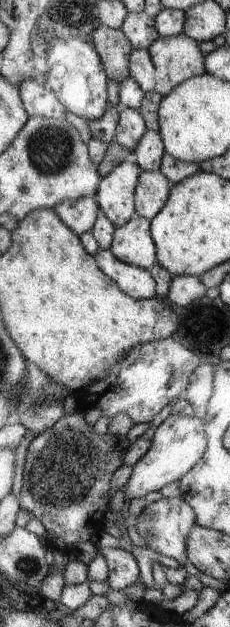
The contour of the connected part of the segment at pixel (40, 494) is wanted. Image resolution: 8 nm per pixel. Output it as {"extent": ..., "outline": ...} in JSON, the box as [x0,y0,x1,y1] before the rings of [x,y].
{"extent":[20,412,130,551],"outline":[[[78,412],[62,416],[50,429],[34,436],[28,446],[26,463],[24,463],[20,503],[21,509],[30,511],[46,527],[49,534],[45,541],[51,551],[54,550],[52,547],[54,537],[62,539],[68,550],[75,551],[78,543],[90,541],[92,535],[105,530],[104,514],[110,499],[110,479],[114,471],[123,465],[130,444],[126,435],[114,435],[110,432],[102,435],[96,433],[94,425],[90,425],[84,415]]]}

